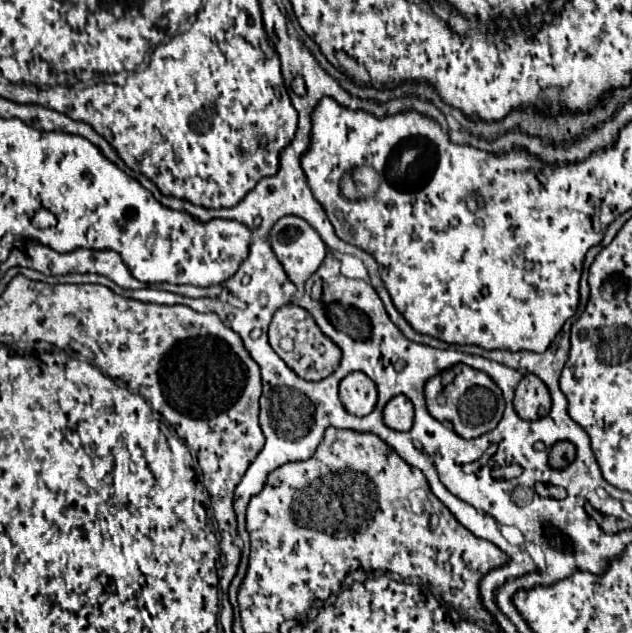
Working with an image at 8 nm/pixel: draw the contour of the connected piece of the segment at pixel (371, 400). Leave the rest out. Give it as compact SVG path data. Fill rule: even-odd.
M352 372L340 382L340 402L354 416L366 416L376 406L376 384L364 372Z

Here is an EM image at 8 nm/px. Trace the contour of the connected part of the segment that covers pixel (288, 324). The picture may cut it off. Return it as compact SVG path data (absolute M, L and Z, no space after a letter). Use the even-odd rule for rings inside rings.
M294 304L282 306L272 318L268 334L270 334L272 350L284 360L284 364L290 370L294 370L304 380L322 380L330 376L340 364L340 356L342 356L340 348L320 332L312 316L300 306Z

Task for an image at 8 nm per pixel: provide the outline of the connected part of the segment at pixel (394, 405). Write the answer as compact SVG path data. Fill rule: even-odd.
M394 396L384 408L384 422L388 428L408 432L414 422L414 406L406 396Z

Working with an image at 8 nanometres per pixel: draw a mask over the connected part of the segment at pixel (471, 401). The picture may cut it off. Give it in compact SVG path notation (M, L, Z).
M456 364L438 376L426 382L426 408L438 422L452 422L454 432L462 438L478 438L490 432L502 418L504 412L504 398L500 388L480 370L474 370L466 364Z

